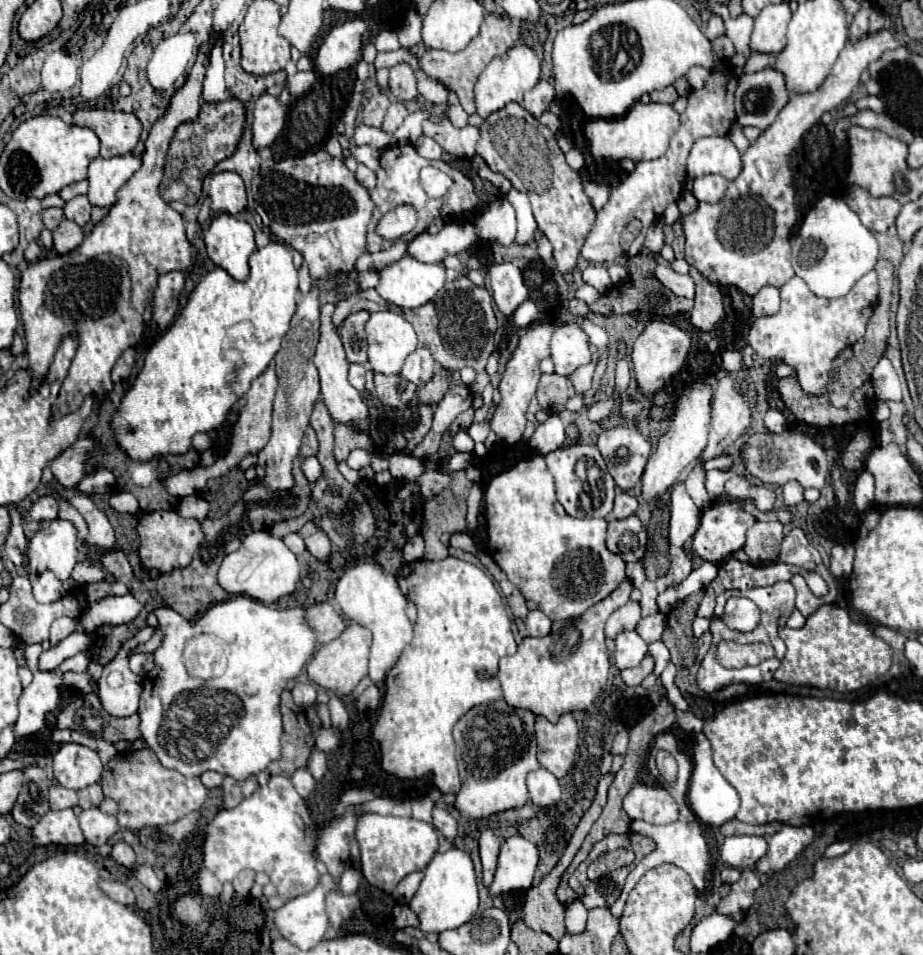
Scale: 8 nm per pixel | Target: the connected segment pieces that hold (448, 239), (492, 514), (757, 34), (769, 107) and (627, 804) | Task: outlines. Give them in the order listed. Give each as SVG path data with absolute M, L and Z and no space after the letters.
M448 224L440 234L418 234L408 242L406 254L420 262L442 262L446 254L462 254L476 242L472 224Z
M544 456L518 462L514 468L492 478L484 492L488 522L488 552L506 572L508 580L522 592L526 600L538 604L550 620L572 620L582 616L592 604L604 600L626 578L624 560L606 548L606 518L572 518L554 512L554 480L546 468Z
M786 2L766 6L754 18L754 30L750 36L750 50L764 54L778 54L786 46L786 26L790 22L790 8Z
M772 68L760 70L756 74L742 74L738 78L738 88L736 88L736 116L740 126L756 126L760 130L768 128L778 112L784 108L788 102L788 92L784 86L784 76Z
M636 784L624 798L624 810L632 820L668 824L678 818L678 806L664 788Z

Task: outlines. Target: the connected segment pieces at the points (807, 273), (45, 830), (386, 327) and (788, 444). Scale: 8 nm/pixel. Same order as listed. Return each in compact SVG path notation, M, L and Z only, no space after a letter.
M822 196L816 206L806 214L798 234L792 238L792 266L816 296L840 298L846 296L852 286L876 266L878 240L868 230L856 212L836 196Z
M50 810L42 820L32 828L32 844L48 846L48 844L82 844L84 836L78 826L78 818L74 810Z
M374 312L366 324L366 334L368 334L368 362L374 372L392 376L400 374L400 368L410 352L418 348L418 338L410 322L406 322L400 314L396 312Z
M800 432L752 434L748 438L748 444L742 446L740 454L748 472L766 484L784 486L790 480L798 480L804 488L818 488L818 490L826 484L826 474L828 474L826 452L806 434Z

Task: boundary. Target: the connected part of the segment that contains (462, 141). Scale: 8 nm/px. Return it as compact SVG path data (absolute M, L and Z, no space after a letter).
M442 116L440 122L426 120L424 134L434 138L448 154L452 156L466 156L472 158L476 154L476 142L480 140L480 132L474 126L456 128L448 116Z

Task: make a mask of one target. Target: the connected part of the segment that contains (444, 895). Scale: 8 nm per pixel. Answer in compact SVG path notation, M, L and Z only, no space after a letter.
M450 848L444 854L436 854L424 872L424 880L410 900L410 910L418 916L418 930L444 932L466 924L478 910L478 884L472 860L468 852Z

